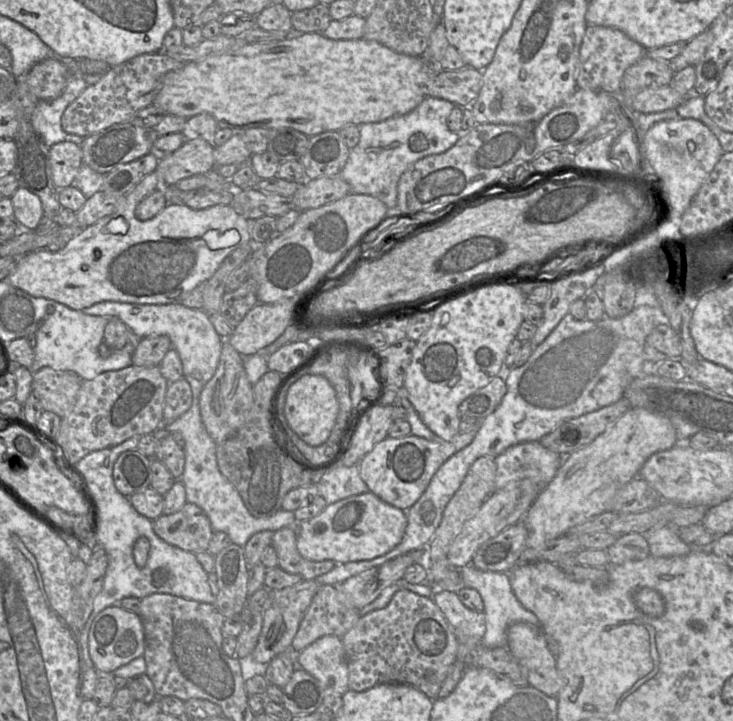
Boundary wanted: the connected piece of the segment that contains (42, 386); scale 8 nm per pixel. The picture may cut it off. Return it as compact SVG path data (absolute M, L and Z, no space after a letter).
M43 367L33 374L31 393L44 411L63 418L73 408L82 381L75 372Z

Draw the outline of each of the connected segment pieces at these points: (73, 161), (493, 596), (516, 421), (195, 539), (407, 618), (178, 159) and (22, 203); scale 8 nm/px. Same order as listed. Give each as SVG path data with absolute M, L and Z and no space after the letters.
M63 141L50 147L51 175L58 189L74 184L82 158L82 149L74 142Z
M466 565L459 571L463 585L477 590L482 597L486 618L486 632L481 640L484 646L489 648L506 647L507 630L512 624L526 622L535 626L540 625L537 616L524 608L516 598L511 588L508 573L483 571L472 565Z
M661 306L634 307L631 312L620 318L604 316L597 321L588 319L577 320L570 313L566 314L546 339L536 346L529 359L514 369L503 366L500 376L506 383L507 392L498 407L482 421L481 427L474 440L465 448L451 456L434 474L421 497L410 507L403 510L407 516L407 527L402 541L388 553L372 560L352 561L336 564L329 572L316 577L320 585L339 586L348 578L381 565L399 555L407 554L417 549L426 548L439 526L443 512L448 502L460 488L472 464L480 457L496 458L507 448L524 443L539 441L548 435L561 423L568 419L599 410L616 403L624 397L625 389L630 383L644 374L645 354L644 345L647 336L659 324L670 325L668 317Z
M186 503L171 515L161 515L153 521L155 534L166 543L193 554L206 552L213 529L205 512L195 504Z
M401 588L394 594L391 601L385 608L374 610L364 616L361 616L357 624L353 628L351 628L341 639L343 642L346 663L348 666L349 690L356 692L363 692L383 683L398 683L413 686L432 700L439 699L439 691L447 675L451 671L451 666L458 659L459 641L454 632L454 628L450 624L444 613L441 611L441 609L438 607L438 605L435 603L433 597L421 596L403 588Z
M202 139L186 141L179 149L159 160L155 173L161 186L175 186L185 178L206 175L216 169L212 142Z
M19 188L11 197L14 206L14 218L23 230L35 230L44 210L40 198L29 190Z

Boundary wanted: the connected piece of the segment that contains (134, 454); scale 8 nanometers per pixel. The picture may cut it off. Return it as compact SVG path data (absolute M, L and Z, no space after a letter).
M137 449L121 453L114 463L113 482L125 497L144 491L151 483L151 458Z

